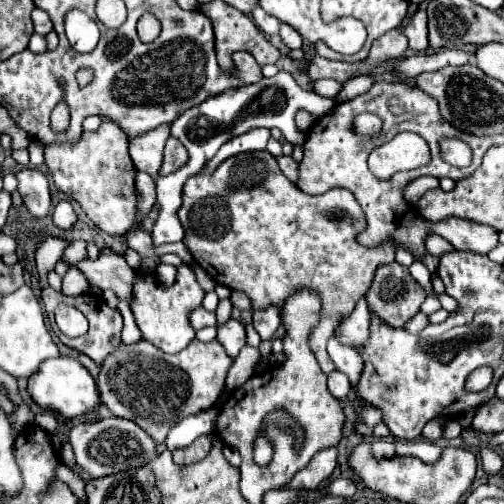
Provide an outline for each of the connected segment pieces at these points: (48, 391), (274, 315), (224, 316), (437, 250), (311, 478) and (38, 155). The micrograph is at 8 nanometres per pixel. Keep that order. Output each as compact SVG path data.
M55 357L55 359L43 361L43 365L39 367L39 373L35 373L35 377L29 379L27 391L41 409L49 409L67 419L73 419L91 411L99 401L99 393L97 393L97 385L93 377L73 357Z
M275 305L253 313L253 327L257 329L261 339L271 339L279 325L281 325L281 317L279 317L279 309L275 309Z
M223 299L223 301L219 301L219 307L217 307L217 327L219 325L225 325L229 319L231 319L231 309L233 309L233 305L231 305L231 301L229 299Z
M430 234L426 238L425 245L428 252L437 257L442 257L445 253L454 249L447 240L436 234Z
M331 447L331 449L325 449L325 451L319 451L313 461L301 469L299 473L293 477L285 489L309 489L309 491L315 491L319 485L323 485L327 481L327 477L333 473L337 465L337 449Z
M31 141L29 145L30 164L39 167L44 163L44 146L41 141Z

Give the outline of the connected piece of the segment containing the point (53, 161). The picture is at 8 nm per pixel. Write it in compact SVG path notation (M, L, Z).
M103 121L97 131L83 131L77 143L65 141L47 145L45 165L55 187L71 195L101 231L123 235L133 227L139 203L135 187L137 169L127 151L127 135L113 121Z

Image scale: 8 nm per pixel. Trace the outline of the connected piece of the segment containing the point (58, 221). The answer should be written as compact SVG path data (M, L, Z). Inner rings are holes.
M59 201L57 203L57 207L53 209L53 221L61 229L71 229L73 227L73 223L77 221L77 215L75 215L69 201Z

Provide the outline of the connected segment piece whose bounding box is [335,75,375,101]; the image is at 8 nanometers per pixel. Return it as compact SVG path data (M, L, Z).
M363 75L363 77L355 77L355 79L349 79L341 91L335 95L337 101L347 101L347 99L355 99L357 95L363 95L371 89L371 85L375 83L375 77L371 75Z

